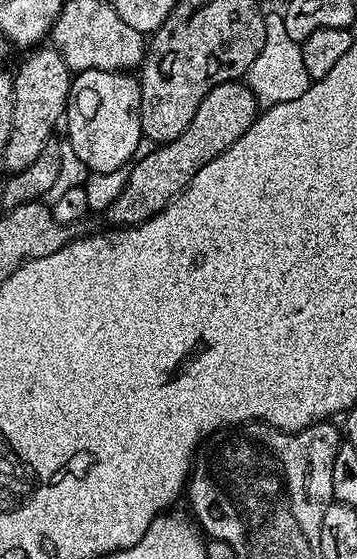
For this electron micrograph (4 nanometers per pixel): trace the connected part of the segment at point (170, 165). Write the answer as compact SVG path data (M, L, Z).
M241 80L212 87L212 91L208 91L200 103L196 115L192 115L192 123L188 123L188 127L175 141L159 144L150 154L137 158L129 166L127 185L104 213L104 217L110 220L107 222L114 227L139 225L161 213L189 185L200 167L232 147L232 143L236 143L236 139L240 139L240 135L252 127L259 112L258 100Z

